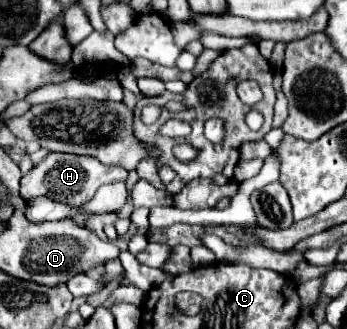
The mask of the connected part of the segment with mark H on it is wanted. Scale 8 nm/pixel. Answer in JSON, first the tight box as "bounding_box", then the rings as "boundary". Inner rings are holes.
{"bounding_box":[20,153,128,207],"boundary":[[[48,153],[48,157],[38,163],[28,175],[20,179],[20,197],[34,199],[34,197],[48,197],[58,199],[58,203],[70,203],[70,207],[82,207],[88,203],[100,185],[126,181],[128,171],[122,167],[106,167],[94,157],[86,155],[68,155],[68,153]]]}

